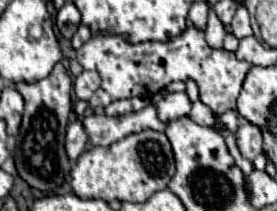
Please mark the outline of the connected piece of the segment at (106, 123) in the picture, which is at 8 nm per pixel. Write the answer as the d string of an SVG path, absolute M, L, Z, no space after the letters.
M149 104L147 108L139 110L139 112L131 112L125 116L85 116L83 118L83 126L89 134L89 140L95 146L109 146L129 134L141 132L141 130L157 130L157 132L165 132L167 122L157 118L155 108Z

